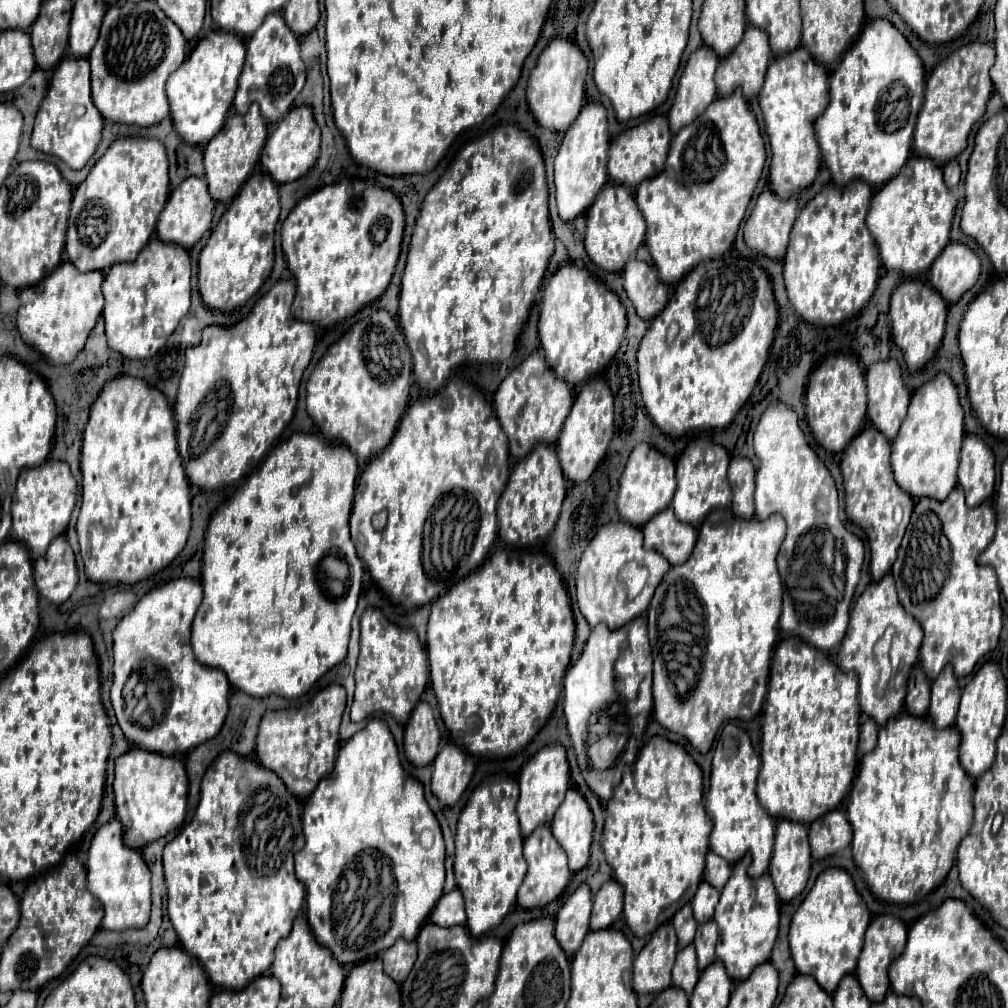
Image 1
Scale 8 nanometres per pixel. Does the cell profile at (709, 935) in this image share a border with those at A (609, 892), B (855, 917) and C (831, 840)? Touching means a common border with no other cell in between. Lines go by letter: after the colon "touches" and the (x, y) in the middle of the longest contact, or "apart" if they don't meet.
A: apart
B: apart
C: apart

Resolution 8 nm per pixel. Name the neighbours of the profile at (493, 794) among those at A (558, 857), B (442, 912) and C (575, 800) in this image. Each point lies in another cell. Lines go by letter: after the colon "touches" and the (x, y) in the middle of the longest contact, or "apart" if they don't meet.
A: touches (526, 871)
B: touches (464, 904)
C: apart

